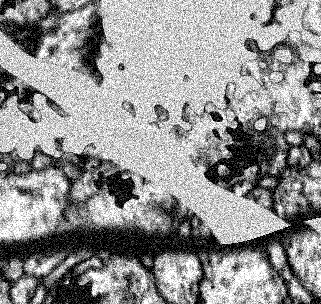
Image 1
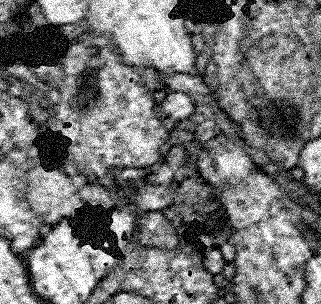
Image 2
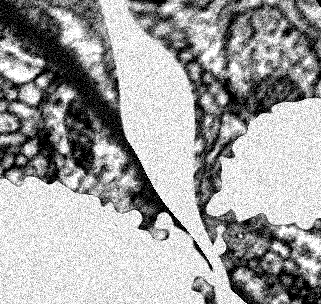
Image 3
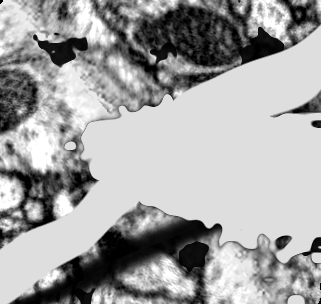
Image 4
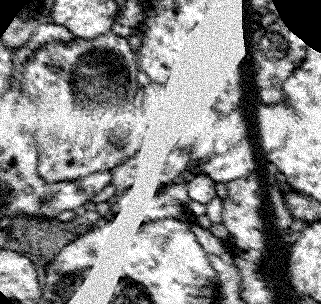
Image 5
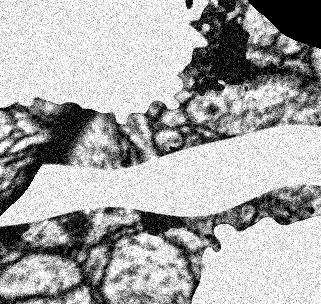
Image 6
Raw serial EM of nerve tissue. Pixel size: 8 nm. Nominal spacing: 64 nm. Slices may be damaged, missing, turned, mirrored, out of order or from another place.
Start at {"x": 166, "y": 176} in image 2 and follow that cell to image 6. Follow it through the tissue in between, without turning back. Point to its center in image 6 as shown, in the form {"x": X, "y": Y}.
{"x": 146, "y": 291}

